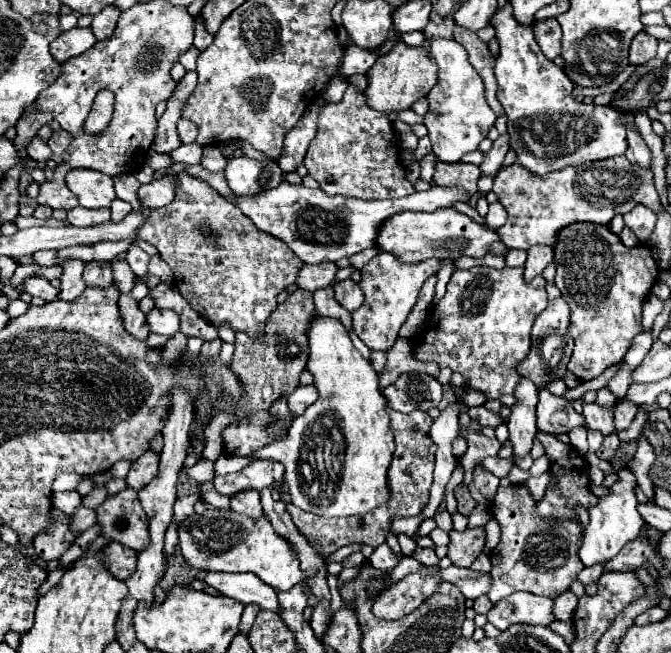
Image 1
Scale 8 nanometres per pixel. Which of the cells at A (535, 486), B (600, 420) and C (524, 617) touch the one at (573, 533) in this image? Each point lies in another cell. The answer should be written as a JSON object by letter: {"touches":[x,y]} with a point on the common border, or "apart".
{"A":{"touches":[528,492]},"B":"apart","C":{"touches":[524,592]}}

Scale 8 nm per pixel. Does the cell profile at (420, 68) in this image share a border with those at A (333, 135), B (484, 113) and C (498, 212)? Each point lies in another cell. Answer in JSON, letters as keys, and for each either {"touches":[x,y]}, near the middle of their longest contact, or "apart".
{"A":{"touches":[372,107]},"B":{"touches":[436,72]},"C":"apart"}

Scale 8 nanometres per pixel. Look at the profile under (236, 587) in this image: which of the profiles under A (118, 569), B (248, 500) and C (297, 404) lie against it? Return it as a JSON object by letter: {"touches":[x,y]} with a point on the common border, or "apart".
{"A":"apart","B":"apart","C":"apart"}

